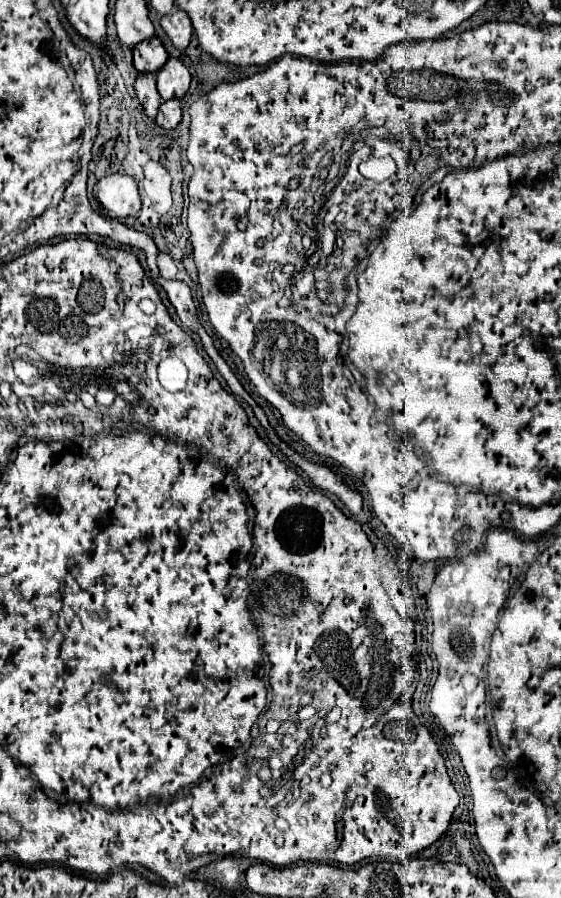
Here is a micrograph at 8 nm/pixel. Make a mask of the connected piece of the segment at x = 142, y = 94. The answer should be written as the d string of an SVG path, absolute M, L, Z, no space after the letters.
M141 74L135 82L135 94L137 94L145 114L149 118L155 118L155 114L159 112L159 104L161 104L161 96L155 88L155 76L153 74Z

